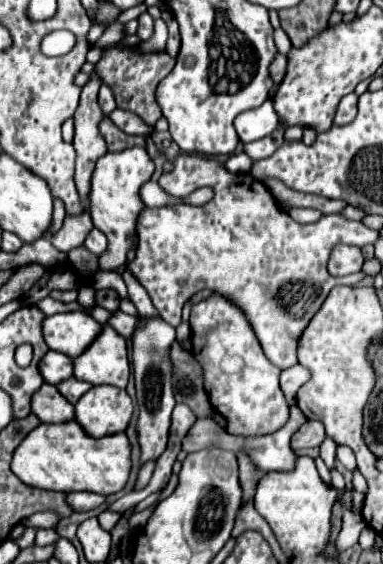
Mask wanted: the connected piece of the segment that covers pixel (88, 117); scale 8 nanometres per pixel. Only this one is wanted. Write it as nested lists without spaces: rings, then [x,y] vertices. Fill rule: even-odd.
[[[96,74],[90,76],[90,82],[82,88],[80,104],[74,114],[76,134],[74,134],[74,148],[76,148],[76,174],[74,182],[82,200],[90,196],[90,178],[94,174],[94,166],[102,154],[106,154],[106,142],[98,132],[98,122],[104,118],[98,106],[98,88],[100,80]]]

